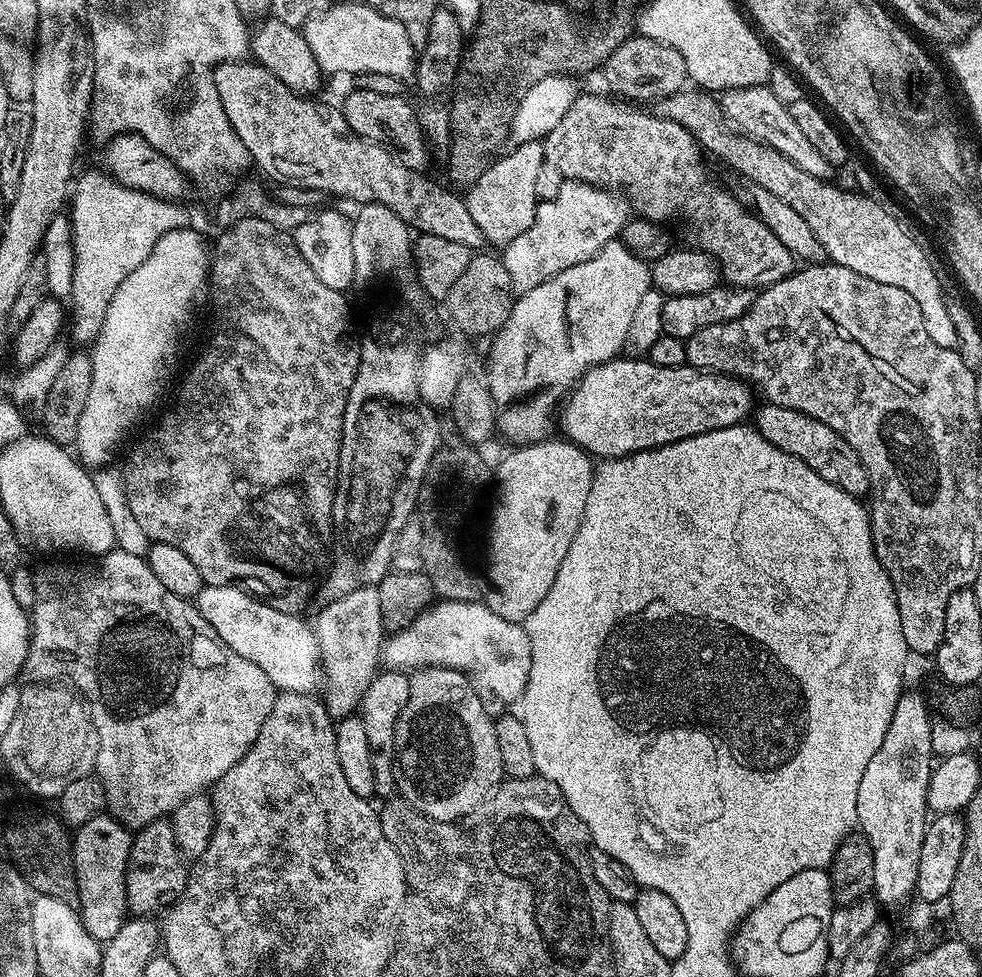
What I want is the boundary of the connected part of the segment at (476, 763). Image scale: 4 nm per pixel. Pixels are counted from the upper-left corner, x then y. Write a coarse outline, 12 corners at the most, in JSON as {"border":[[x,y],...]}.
{"border":[[424,666],[394,730],[396,792],[431,820],[505,779],[493,717]]}

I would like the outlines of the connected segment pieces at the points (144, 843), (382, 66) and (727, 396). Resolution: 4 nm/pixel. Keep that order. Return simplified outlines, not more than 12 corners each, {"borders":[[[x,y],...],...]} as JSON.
{"borders":[[[167,819],[133,835],[129,913],[146,918],[184,892],[185,863]],[[336,4],[302,29],[321,73],[411,81],[402,22]],[[647,358],[591,368],[562,408],[593,458],[745,423],[732,375]]]}

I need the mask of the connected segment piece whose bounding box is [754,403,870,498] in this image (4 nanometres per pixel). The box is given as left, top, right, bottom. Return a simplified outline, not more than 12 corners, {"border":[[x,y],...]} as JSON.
{"border":[[781,404],[754,427],[846,494],[869,495],[866,466],[826,422]]}

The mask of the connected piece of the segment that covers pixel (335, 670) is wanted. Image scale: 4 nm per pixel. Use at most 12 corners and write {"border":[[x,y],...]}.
{"border":[[378,587],[314,620],[322,703],[359,709],[382,660]]}

